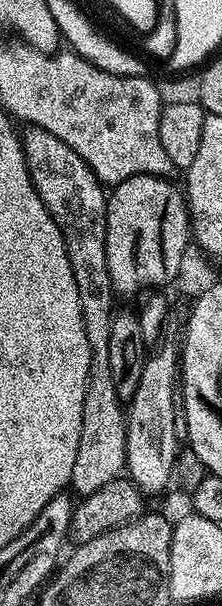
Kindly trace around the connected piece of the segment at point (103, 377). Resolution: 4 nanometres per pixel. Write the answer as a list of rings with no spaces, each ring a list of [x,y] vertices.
[[[27,127],[21,133],[22,149],[26,155],[26,165],[34,183],[34,189],[40,194],[40,200],[52,214],[56,226],[60,226],[64,246],[68,250],[68,262],[72,262],[72,278],[76,278],[76,290],[80,290],[80,314],[84,322],[84,334],[90,347],[90,369],[88,370],[87,388],[84,390],[84,414],[80,425],[80,446],[76,450],[76,463],[72,465],[71,489],[78,491],[79,497],[100,490],[100,486],[108,486],[108,482],[119,479],[126,467],[126,408],[124,402],[116,394],[116,382],[112,382],[112,366],[108,366],[108,338],[112,334],[112,318],[116,311],[116,293],[112,286],[112,274],[108,274],[108,254],[106,253],[106,201],[107,189],[98,181],[96,174],[72,150],[72,146],[64,146],[60,138],[48,134],[48,130]]]

